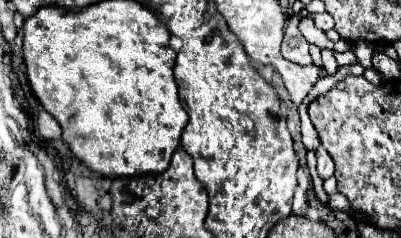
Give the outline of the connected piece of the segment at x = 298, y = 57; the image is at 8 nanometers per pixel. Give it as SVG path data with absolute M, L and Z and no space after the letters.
M292 16L288 20L288 26L284 32L284 42L282 42L282 56L290 62L306 66L306 64L312 64L312 56L308 52L306 38L298 30L298 22L300 22L300 18L296 18L296 16Z

